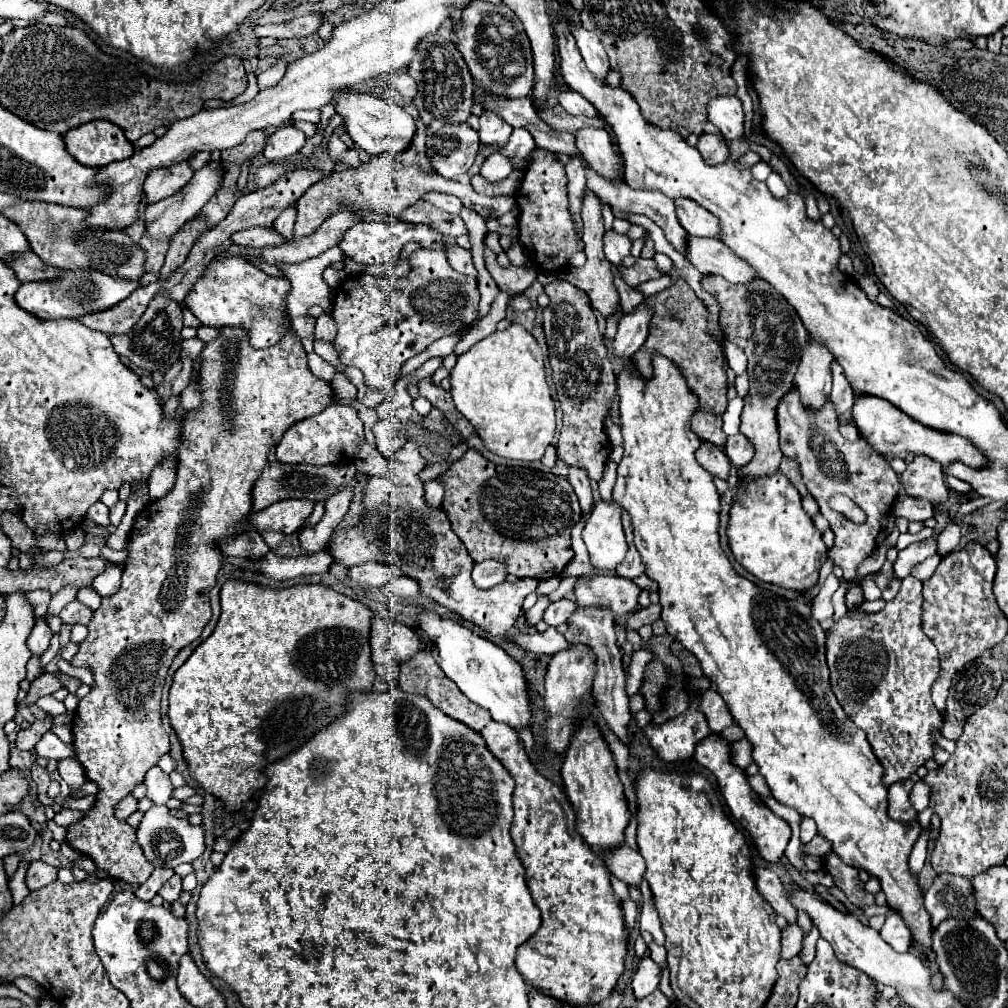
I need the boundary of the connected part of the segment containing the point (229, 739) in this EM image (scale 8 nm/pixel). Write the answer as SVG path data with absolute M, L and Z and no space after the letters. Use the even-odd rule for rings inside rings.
M236 580L222 586L220 606L222 614L210 638L174 674L168 718L182 744L190 776L204 792L222 800L228 812L234 812L266 784L262 770L270 762L296 750L342 714L346 690L368 692L372 688L368 642L372 612L362 602L324 584L268 590Z

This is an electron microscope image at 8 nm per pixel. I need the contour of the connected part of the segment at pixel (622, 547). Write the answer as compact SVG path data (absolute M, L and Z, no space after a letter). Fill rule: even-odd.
M608 502L594 504L582 538L588 546L590 564L598 572L616 572L628 554L628 542L620 522L620 506Z

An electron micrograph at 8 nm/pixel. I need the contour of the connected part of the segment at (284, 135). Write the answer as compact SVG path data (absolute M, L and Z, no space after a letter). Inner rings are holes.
M282 126L272 136L266 138L264 156L270 162L284 160L284 158L300 152L302 146L304 146L304 142L306 142L306 136L304 136L302 130L298 130L294 126Z

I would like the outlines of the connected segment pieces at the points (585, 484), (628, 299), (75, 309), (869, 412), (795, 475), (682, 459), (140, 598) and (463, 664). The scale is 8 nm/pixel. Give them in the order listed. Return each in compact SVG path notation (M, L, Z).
M570 466L570 468L568 468L568 482L570 482L570 484L574 486L574 490L576 490L576 496L578 496L578 500L580 500L582 512L586 512L586 510L592 506L592 492L590 492L590 482L588 482L586 470Z
M612 264L612 270L614 270L614 286L616 286L618 294L620 294L622 310L624 310L624 314L626 312L632 312L644 300L644 296L640 292L636 292L636 290L630 290L630 286L622 278L622 272L620 272L620 266L618 264Z
M74 268L74 270L60 270L62 274L58 280L38 280L38 282L26 282L18 288L16 292L16 302L22 306L26 312L44 318L44 320L54 320L54 318L82 318L86 314L102 312L124 298L132 294L132 290L138 288L136 280L120 280L118 276L108 276L104 272L92 270L92 268Z
M854 396L854 404L850 408L850 414L852 414L854 424L858 426L860 436L880 454L886 454L886 456L902 456L904 452L926 454L926 456L938 460L944 468L952 460L962 460L964 464L974 466L974 468L986 466L984 452L974 448L962 436L944 434L944 432L936 432L932 428L926 428L926 426L918 424L916 420L910 420L910 416L906 416L904 412L898 412L898 408L894 408L892 404L886 404L886 400L878 400L878 396Z
M784 458L782 460L782 464L780 464L780 472L798 488L798 492L802 494L802 496L806 496L808 494L808 488L804 486L804 482L802 482L802 476L800 476L800 472L798 472L798 466L796 466L796 462L792 462L792 460L788 460L788 458Z
M654 356L652 360L654 372L652 378L646 380L644 376L638 376L638 372L632 372L628 366L622 368L622 372L616 376L618 382L618 394L620 394L620 428L622 428L622 436L624 436L624 456L618 464L618 480L614 486L614 500L628 510L630 518L632 518L632 526L634 526L634 546L638 548L638 552L642 554L642 562L646 564L646 574L648 578L652 578L654 582L658 582L660 586L660 604L662 604L662 620L666 624L666 630L670 636L674 636L688 652L692 652L706 678L710 678L710 682L718 688L718 692L722 694L722 698L726 700L726 704L730 706L730 712L736 720L736 724L746 732L746 738L752 742L754 746L754 762L760 766L760 774L766 778L772 796L786 804L792 806L800 812L800 816L810 816L814 818L816 826L818 826L818 834L824 836L826 840L832 842L832 850L846 862L852 864L856 868L864 868L870 872L870 876L878 876L880 884L882 884L882 892L886 894L888 906L898 910L900 916L904 918L904 922L910 926L912 934L914 934L914 942L918 942L918 950L920 952L928 952L930 950L930 934L932 934L932 926L930 926L930 916L922 906L922 894L918 888L918 880L910 874L908 868L908 856L910 850L914 846L914 842L918 840L922 828L920 824L902 824L896 822L892 818L888 818L886 814L886 806L888 806L888 788L882 784L882 766L878 762L878 758L874 756L868 740L866 740L866 732L862 732L860 728L854 726L852 720L848 720L848 716L844 714L842 706L838 704L836 696L830 690L830 682L828 682L828 666L826 666L826 648L824 648L824 630L820 628L820 624L810 618L810 606L800 602L800 600L786 600L778 594L772 594L768 590L758 588L754 582L742 578L740 574L736 574L736 570L732 568L728 556L722 552L720 548L720 540L718 540L718 512L720 512L720 494L712 482L710 472L706 472L694 458L696 448L700 446L700 438L692 432L690 428L690 418L694 416L694 412L698 412L700 408L700 400L698 396L694 396L690 392L690 386L686 384L686 378L682 376L682 370L678 368L678 364L674 364L672 360L668 360L666 356Z
M288 326L284 338L280 338L278 344L274 344L274 346L270 346L270 348L266 348L266 350L256 350L256 348L252 348L250 342L248 342L248 334L244 332L244 328L222 328L222 330L218 330L218 338L212 340L212 342L208 342L208 344L204 346L200 358L202 358L202 368L200 368L200 378L198 378L198 390L200 390L202 404L200 404L198 408L192 408L192 410L188 412L184 424L182 424L182 448L178 450L176 484L174 484L174 488L172 488L166 496L162 496L160 500L148 502L148 504L144 506L144 510L138 514L138 518L136 518L136 522L134 522L134 526L132 526L132 530L130 530L128 544L126 544L128 558L124 560L122 586L120 586L120 590L118 590L116 594L112 594L112 596L108 596L108 598L102 598L100 608L92 614L92 620L90 620L90 624L88 624L88 636L86 636L84 642L80 642L80 650L78 650L78 654L72 658L72 664L74 664L74 666L92 666L92 670L94 670L94 682L96 682L96 686L90 690L88 696L84 696L84 698L80 700L78 710L76 710L76 714L74 714L74 720L72 720L72 734L74 734L76 756L78 756L80 764L82 764L84 770L86 770L86 778L92 780L92 782L96 782L98 788L100 788L100 792L96 794L96 802L94 802L92 810L90 810L80 822L68 826L66 842L68 842L74 850L78 850L80 854L90 856L90 858L94 860L94 864L96 864L98 870L104 870L104 872L108 872L112 878L122 878L124 882L130 882L130 884L142 884L142 882L152 874L154 868L152 868L152 864L144 858L142 848L136 844L136 830L134 830L130 824L126 824L126 822L122 822L122 820L118 820L118 818L114 816L114 806L120 802L120 798L124 798L126 794L130 794L136 784L140 784L140 782L144 780L144 774L146 774L152 766L156 766L158 758L160 758L162 754L166 754L168 748L170 748L168 734L166 734L166 732L162 730L162 726L160 726L160 694L162 694L166 670L170 668L174 656L176 656L182 648L186 648L190 642L194 642L194 640L200 636L202 628L208 624L208 620L210 620L210 616L212 616L212 612L210 612L210 590L214 588L214 584L216 584L216 574L218 574L218 570L222 568L224 558L226 558L226 556L220 552L216 540L218 540L218 538L228 538L228 536L240 536L240 534L244 534L244 532L250 530L250 522L248 522L248 516L250 516L250 512L252 512L250 490L252 490L256 478L260 476L262 468L266 466L266 454L268 454L268 450L274 448L274 446L280 442L282 434L284 434L290 426L294 426L294 424L300 422L302 418L310 418L310 416L322 412L322 410L324 410L328 404L332 404L332 400L334 400L332 386L330 386L326 380L316 378L316 376L308 370L308 364L306 364L306 360L308 360L306 350L304 350L304 346L302 346L302 342L300 342L300 338L298 338L298 334L294 332L292 326Z
M424 610L418 616L416 628L422 636L428 636L428 640L434 642L440 656L440 668L450 680L456 682L466 698L486 708L496 722L504 722L516 730L532 728L532 698L528 690L528 680L522 666L510 654L506 654L494 642L464 628L462 624L454 620L444 620L430 610Z

